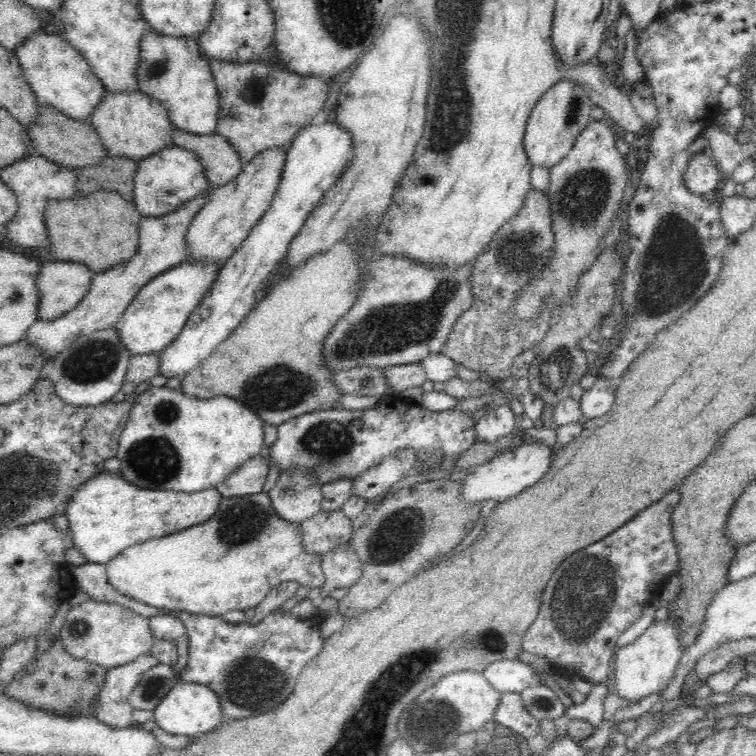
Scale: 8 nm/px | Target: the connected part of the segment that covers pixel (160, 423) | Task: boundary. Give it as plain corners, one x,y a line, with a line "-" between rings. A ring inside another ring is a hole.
164,385
159,388
149,386
136,397
126,418
126,426
118,438
115,456
120,460
118,473
140,488
186,493
215,488
242,463
258,455
263,446
264,423
250,408
228,396
197,400
185,396
178,388
170,390

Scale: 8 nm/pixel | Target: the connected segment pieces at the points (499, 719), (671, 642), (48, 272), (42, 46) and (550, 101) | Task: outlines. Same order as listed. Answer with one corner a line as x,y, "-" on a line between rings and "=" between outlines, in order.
504,692
500,694
493,720
516,734
522,735
524,739
538,734
540,730
538,719
524,711
518,693
=
670,616
664,620
654,620
632,643
617,647
616,655
611,660
611,687
628,703
638,702
645,696
663,690
673,677
683,652
684,648
681,648
679,639
679,624
=
46,262
37,277
38,319
57,320
76,307
88,293
93,276
84,264
=
42,30
29,36
15,52
18,58
24,76
34,91
37,98
37,104
40,107
52,107
62,114
76,121
86,121
95,111
98,103
101,103
102,97
107,90
102,81
92,72
87,60
66,40
55,34
48,34
=
562,79
553,84
532,108
526,122
522,147
531,167
552,168
558,161
568,156
579,132
592,120
594,104
588,93
571,80

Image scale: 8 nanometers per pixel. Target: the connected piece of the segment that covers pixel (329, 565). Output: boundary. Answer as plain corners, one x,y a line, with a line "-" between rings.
349,544
338,546
321,555
320,566
325,576
321,599
328,597
334,588
348,588
362,574
362,563

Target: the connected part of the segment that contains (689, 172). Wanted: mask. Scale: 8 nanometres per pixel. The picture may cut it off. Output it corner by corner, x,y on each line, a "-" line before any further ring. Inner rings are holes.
696,152
691,154
690,162
686,164
682,183
691,193
701,195
710,190
719,190
722,187
723,178
712,158

